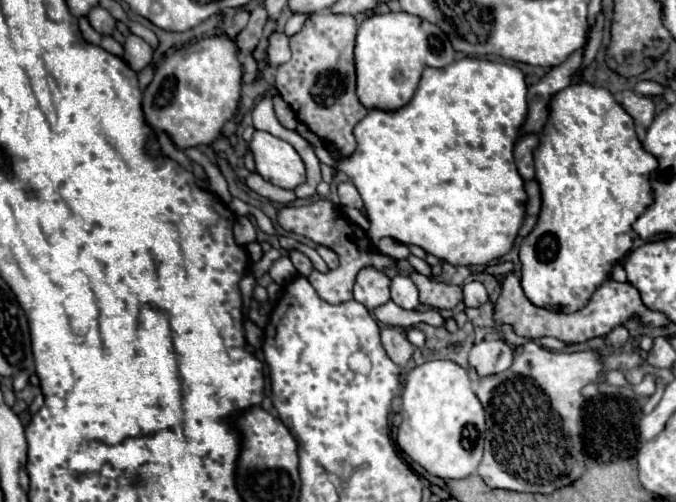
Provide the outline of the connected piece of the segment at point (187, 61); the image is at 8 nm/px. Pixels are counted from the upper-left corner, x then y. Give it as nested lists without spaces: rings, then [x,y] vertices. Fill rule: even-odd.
[[[224,33],[216,37],[202,39],[188,47],[188,51],[176,51],[168,55],[154,71],[154,79],[144,89],[144,119],[154,131],[166,133],[178,149],[210,145],[218,139],[222,127],[232,119],[238,99],[240,99],[240,85],[242,85],[242,67],[238,61],[238,49],[232,39]]]

